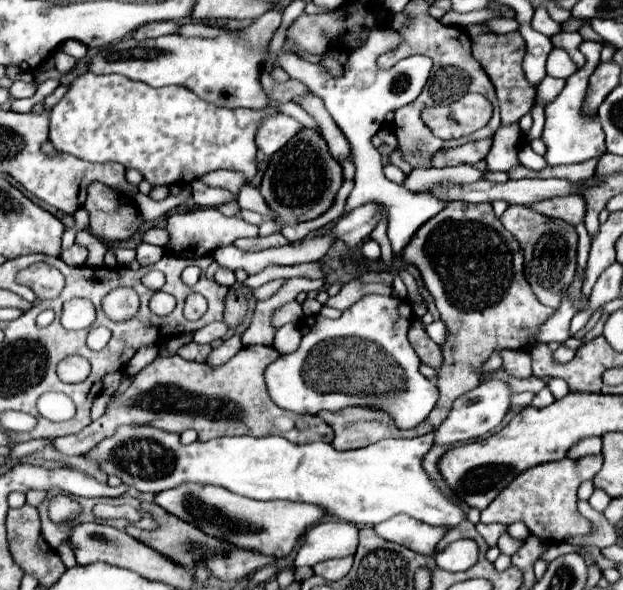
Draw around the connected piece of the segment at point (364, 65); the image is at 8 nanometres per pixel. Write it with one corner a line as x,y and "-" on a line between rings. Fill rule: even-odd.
390,27
371,30
367,44
349,52
349,58
343,66
343,74
339,78
331,76
331,72
323,64
313,64
313,62
301,60
293,52
279,50
279,54
275,58
275,66
283,68
289,74
289,78
303,82
313,94
317,94
325,102
331,118
339,124
339,128
343,130
343,134
347,136
347,140
351,144
351,156
355,160
357,174
355,174
355,188
349,194
347,204
345,204
345,214
367,202
379,202
381,206
385,206
389,212
387,236
391,240
395,254
401,254
401,250
409,242
411,234
415,234
415,230
421,224
425,224
429,218
433,218
447,206
447,202
441,202
431,194
415,194
415,192
403,190
403,186
397,186
391,180
387,180
383,174
381,154
371,143
371,136
383,128
385,116
389,112
395,112
399,108
407,106
409,102
413,102
429,80
429,72
431,72
433,64
427,56
413,56
413,58
401,60
389,70
381,70
377,66
377,57
396,48
400,43
401,37

